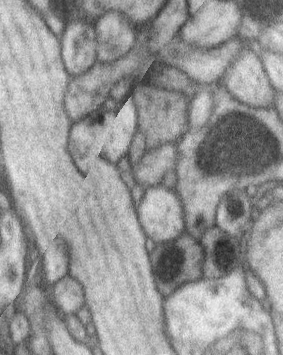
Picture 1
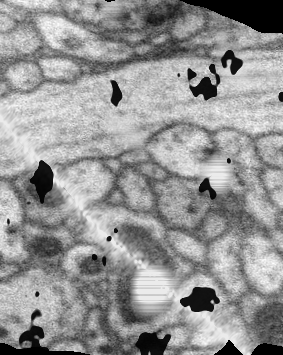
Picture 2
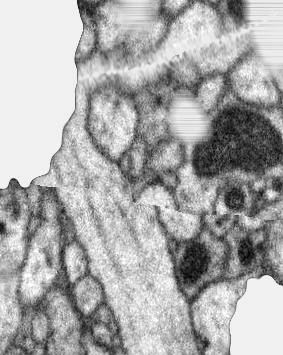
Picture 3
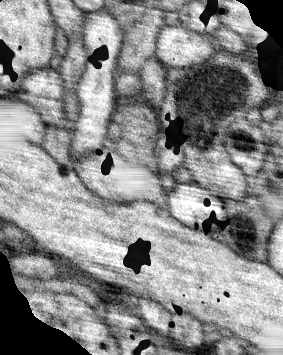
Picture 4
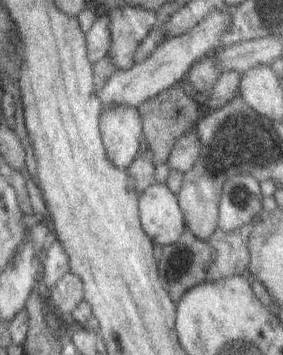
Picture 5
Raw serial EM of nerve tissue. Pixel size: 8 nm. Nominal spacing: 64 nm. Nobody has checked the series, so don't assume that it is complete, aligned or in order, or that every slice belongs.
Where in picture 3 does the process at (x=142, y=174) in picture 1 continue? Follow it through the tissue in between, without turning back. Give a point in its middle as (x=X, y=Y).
(x=166, y=159)

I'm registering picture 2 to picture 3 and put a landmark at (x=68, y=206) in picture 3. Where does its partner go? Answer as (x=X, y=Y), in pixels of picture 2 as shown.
(x=114, y=70)

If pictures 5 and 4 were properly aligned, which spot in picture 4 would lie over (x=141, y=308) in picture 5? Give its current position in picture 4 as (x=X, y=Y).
(x=248, y=289)

